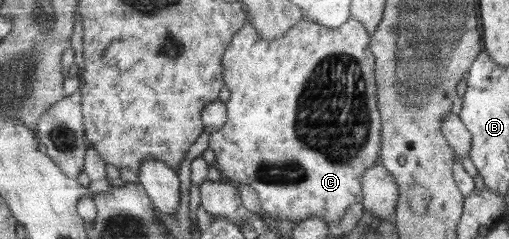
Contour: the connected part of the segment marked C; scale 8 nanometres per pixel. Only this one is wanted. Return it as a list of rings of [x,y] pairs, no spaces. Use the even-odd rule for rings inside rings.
[[[248,16],[246,25],[239,30],[232,43],[228,45],[227,52],[223,58],[225,85],[232,90],[232,98],[227,103],[228,122],[217,132],[211,135],[210,148],[216,156],[215,164],[224,174],[225,180],[232,184],[248,185],[261,198],[263,210],[272,219],[289,220],[294,223],[306,220],[310,217],[318,217],[328,222],[338,222],[344,218],[347,208],[352,204],[363,202],[363,176],[365,172],[376,166],[381,160],[382,152],[382,116],[378,110],[378,92],[376,88],[376,76],[374,76],[374,66],[376,59],[371,49],[371,35],[363,22],[350,17],[344,26],[330,28],[318,22],[308,19],[302,20],[286,36],[274,42],[265,41],[260,38],[260,34]],[[342,106],[346,108],[346,124],[342,122]]]

